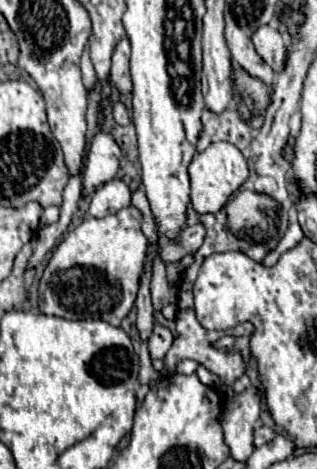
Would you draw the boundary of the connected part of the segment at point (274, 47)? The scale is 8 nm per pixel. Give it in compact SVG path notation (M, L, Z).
M262 25L252 33L252 43L256 47L256 53L274 69L284 69L286 57L288 57L288 41L282 37L282 33L276 29L276 25Z

